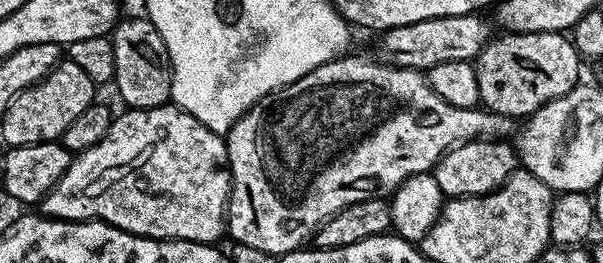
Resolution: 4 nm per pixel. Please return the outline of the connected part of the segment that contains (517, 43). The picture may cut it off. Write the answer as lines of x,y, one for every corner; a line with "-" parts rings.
515,32
490,39
475,58
481,104
510,118
528,118
547,102
567,94
582,79
582,57
568,35
560,32

